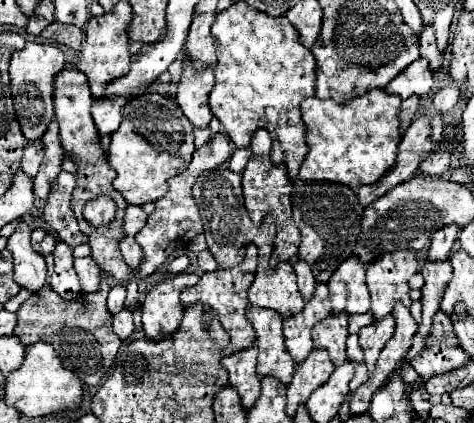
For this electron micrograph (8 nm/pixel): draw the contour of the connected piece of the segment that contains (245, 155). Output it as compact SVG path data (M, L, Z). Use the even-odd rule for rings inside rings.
M243 148L243 150L235 150L233 152L233 156L231 156L231 160L229 160L229 170L237 170L237 172L243 172L245 170L245 166L247 166L247 160L249 160L249 156L251 156L251 150L249 148Z

